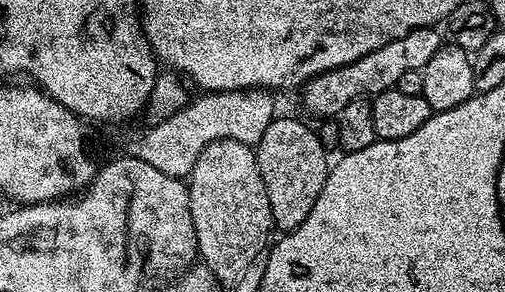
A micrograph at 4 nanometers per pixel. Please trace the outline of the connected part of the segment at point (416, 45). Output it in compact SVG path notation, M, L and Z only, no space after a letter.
M436 27L411 30L411 34L403 34L403 38L395 38L395 42L387 42L387 46L379 46L379 50L371 50L371 54L363 54L363 58L354 64L339 66L335 70L327 70L323 74L313 76L304 85L305 108L314 112L317 118L335 118L347 106L356 100L364 100L383 94L389 88L396 88L403 74L420 72L435 58L435 54L443 46L443 39Z

